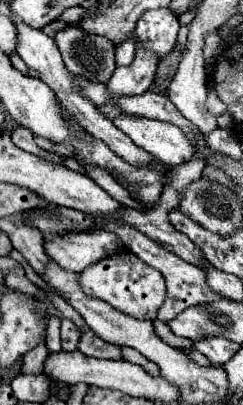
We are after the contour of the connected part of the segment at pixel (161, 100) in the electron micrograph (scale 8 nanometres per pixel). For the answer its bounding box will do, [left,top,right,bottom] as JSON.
[116,90,200,148]

